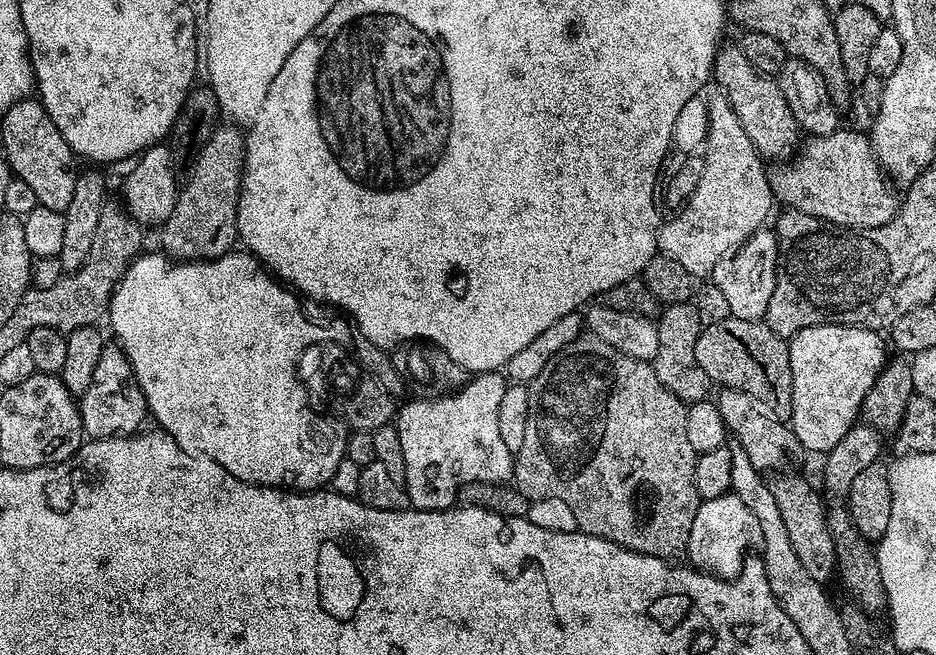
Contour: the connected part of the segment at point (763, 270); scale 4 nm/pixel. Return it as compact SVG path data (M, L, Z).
M765 226L755 232L745 244L741 244L731 256L714 266L711 283L722 290L726 303L730 305L730 317L734 319L760 320L770 306L776 281L776 234Z

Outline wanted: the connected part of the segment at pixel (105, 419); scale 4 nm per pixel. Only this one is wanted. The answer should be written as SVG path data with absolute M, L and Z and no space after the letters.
M105 343L102 358L98 358L98 366L94 370L94 379L90 382L90 390L79 397L80 417L85 437L94 440L105 440L111 436L130 436L141 431L140 424L149 419L148 403L142 390L136 384L136 376L124 351L115 343Z

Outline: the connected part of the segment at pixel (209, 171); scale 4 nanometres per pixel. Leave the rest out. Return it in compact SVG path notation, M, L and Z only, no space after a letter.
M217 126L212 137L196 153L196 169L189 174L185 184L183 181L176 193L174 210L159 229L159 247L171 259L177 262L217 260L219 256L227 256L233 251L238 240L236 203L240 197L240 178L244 170L244 137L245 133L239 127Z

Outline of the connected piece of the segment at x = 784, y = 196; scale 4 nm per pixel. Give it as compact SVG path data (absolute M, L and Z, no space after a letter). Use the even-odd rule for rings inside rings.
M838 130L825 136L808 136L791 159L773 163L767 169L770 190L779 203L780 200L784 203L785 209L793 208L802 214L810 214L838 228L881 228L895 218L898 196L892 193L893 185L886 179L876 160L871 139L865 133L863 136L860 132L844 131Z

